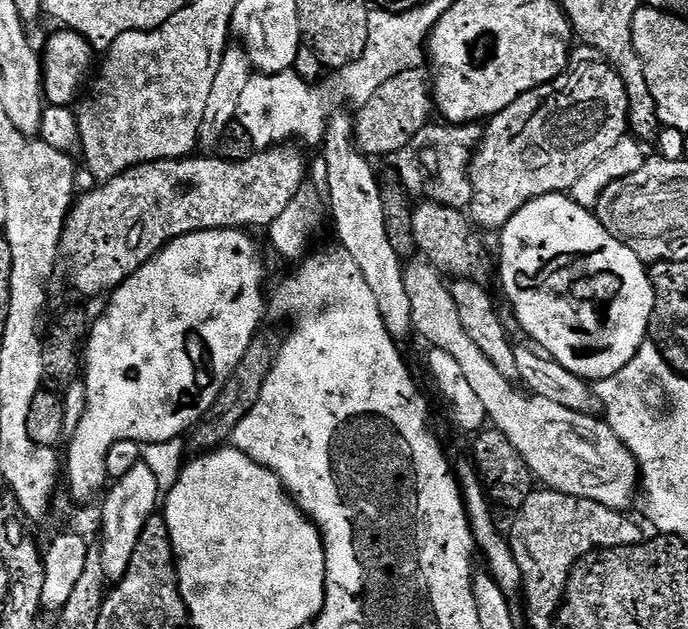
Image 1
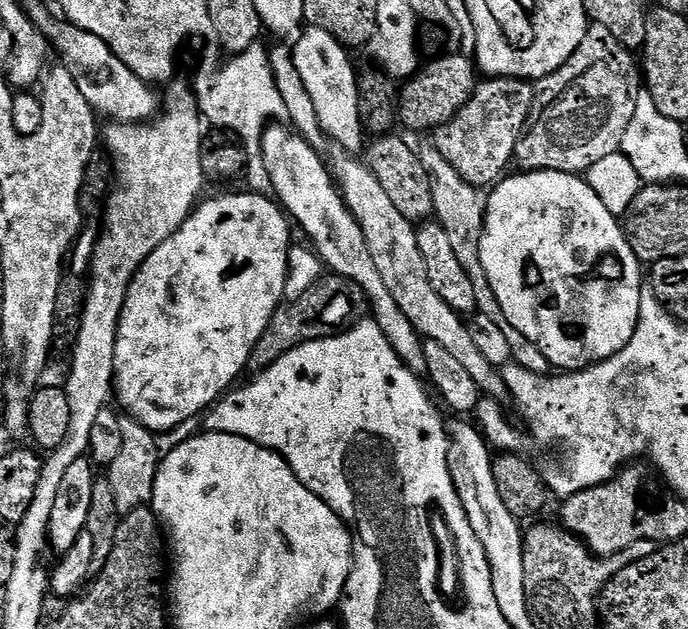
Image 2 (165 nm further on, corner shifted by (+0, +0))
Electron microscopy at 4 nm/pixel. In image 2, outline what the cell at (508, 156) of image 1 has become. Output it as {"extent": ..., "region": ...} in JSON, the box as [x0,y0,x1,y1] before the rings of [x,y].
{"extent":[515,24,644,174],"region":[[[592,24],[586,38],[582,38],[582,46],[578,46],[578,50],[572,55],[570,66],[561,68],[555,78],[543,85],[545,88],[541,92],[539,89],[534,100],[534,115],[516,144],[515,163],[520,163],[524,172],[584,174],[602,158],[619,153],[627,127],[638,114],[640,92],[643,93],[644,90],[641,65],[637,57],[635,60],[632,56],[635,55],[620,44],[618,38],[614,38],[614,34],[606,30],[606,26]]]}

